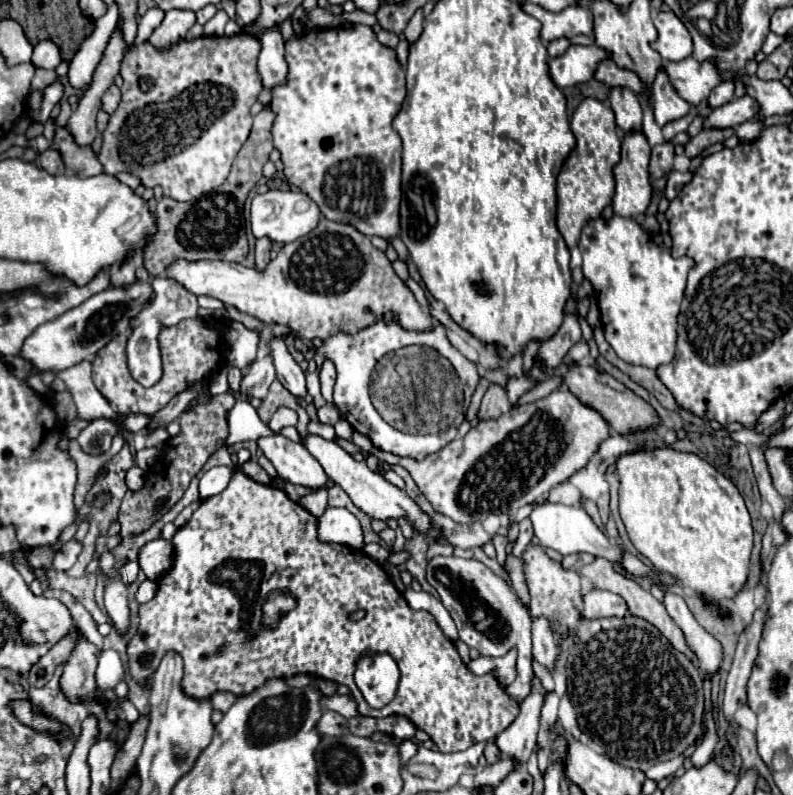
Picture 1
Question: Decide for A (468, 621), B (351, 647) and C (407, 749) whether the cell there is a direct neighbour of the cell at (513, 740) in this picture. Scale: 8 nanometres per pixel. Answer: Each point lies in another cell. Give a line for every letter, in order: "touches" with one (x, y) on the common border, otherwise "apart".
A: touches (530, 692)
B: touches (510, 724)
C: apart

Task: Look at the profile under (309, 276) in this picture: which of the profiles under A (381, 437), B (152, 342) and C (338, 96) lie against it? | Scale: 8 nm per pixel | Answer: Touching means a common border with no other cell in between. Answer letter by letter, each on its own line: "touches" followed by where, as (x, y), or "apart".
A: touches (355, 331)
B: touches (180, 285)
C: touches (346, 223)

